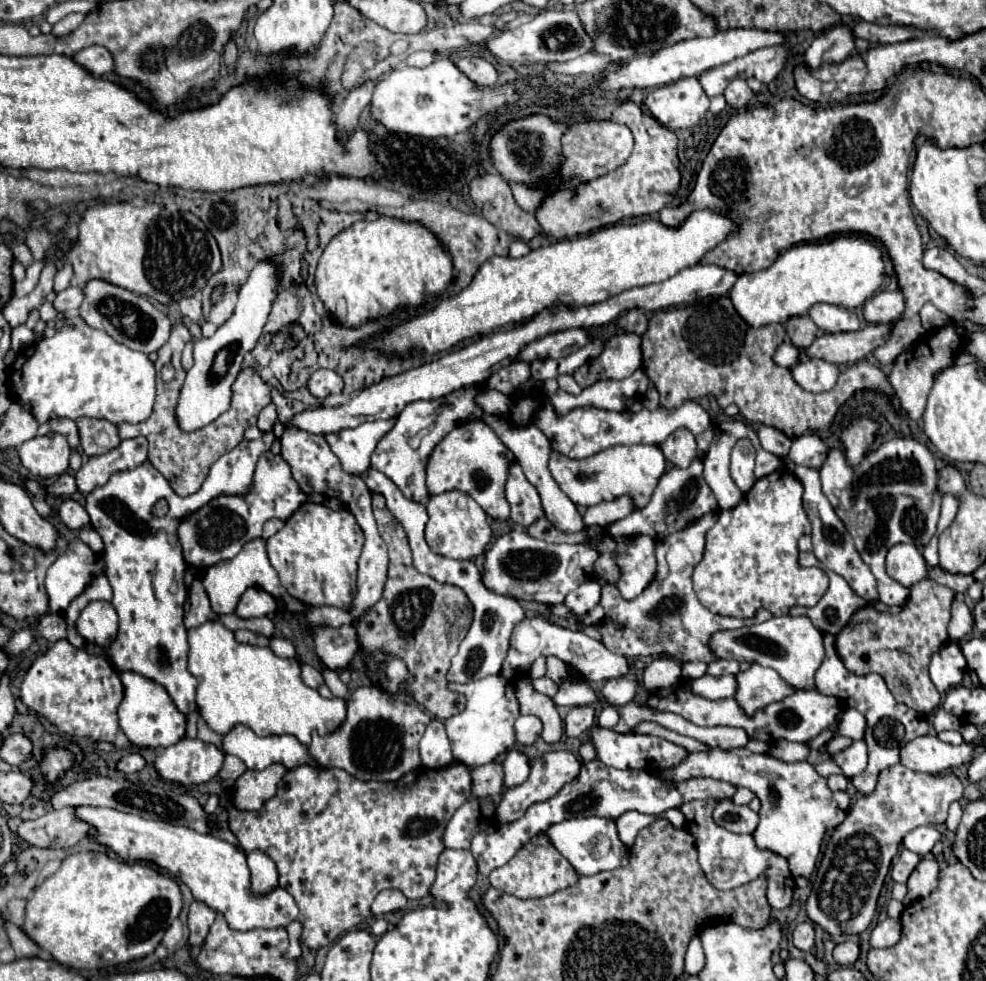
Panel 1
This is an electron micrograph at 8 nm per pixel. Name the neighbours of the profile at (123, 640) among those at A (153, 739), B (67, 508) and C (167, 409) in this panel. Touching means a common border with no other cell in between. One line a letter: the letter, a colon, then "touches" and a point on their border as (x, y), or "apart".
A: touches (158, 684)
B: touches (86, 511)
C: touches (204, 477)

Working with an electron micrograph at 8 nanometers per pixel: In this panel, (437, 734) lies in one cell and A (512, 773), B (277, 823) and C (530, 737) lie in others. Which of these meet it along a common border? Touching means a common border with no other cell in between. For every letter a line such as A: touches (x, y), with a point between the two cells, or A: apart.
A: apart
B: touches (438, 767)
C: apart

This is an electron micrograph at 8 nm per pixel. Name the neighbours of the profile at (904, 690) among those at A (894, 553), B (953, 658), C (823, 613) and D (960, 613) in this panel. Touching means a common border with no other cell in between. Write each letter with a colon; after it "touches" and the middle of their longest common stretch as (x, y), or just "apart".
A: touches (918, 581)
B: touches (928, 669)
C: touches (850, 617)
D: touches (950, 618)

